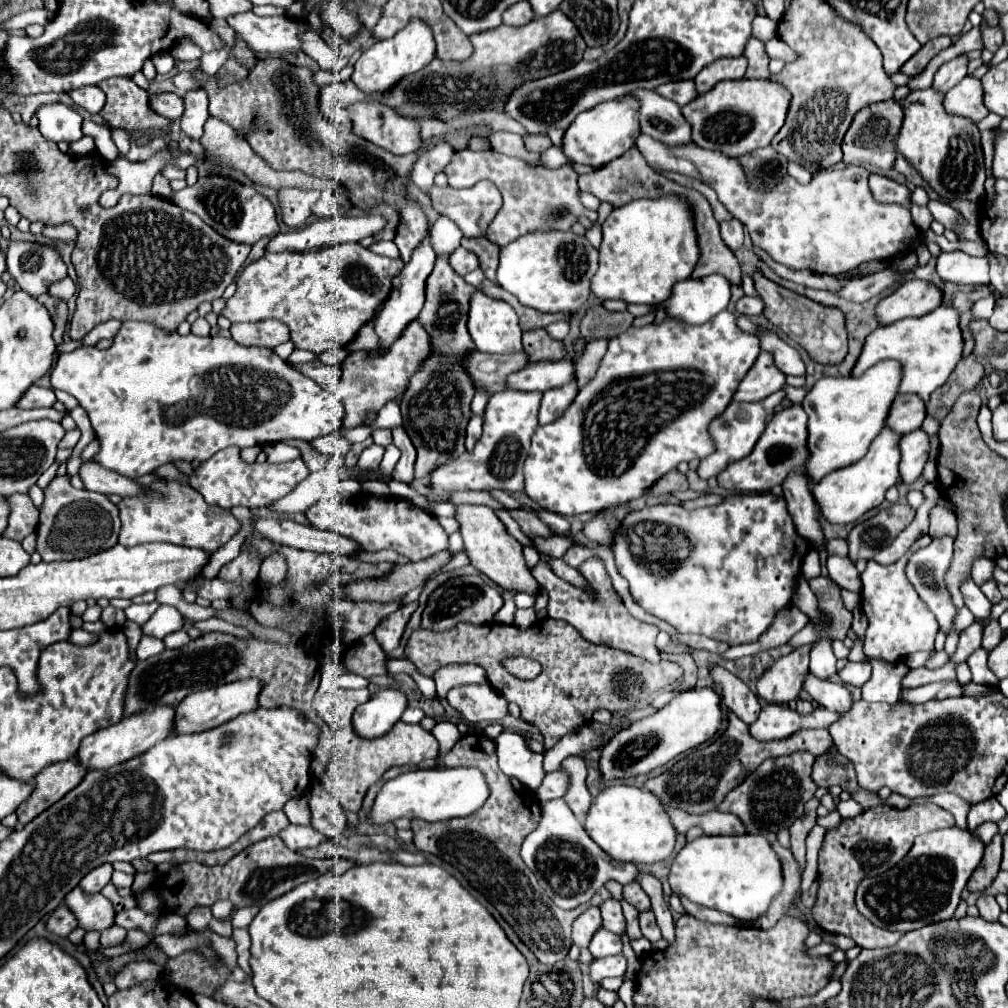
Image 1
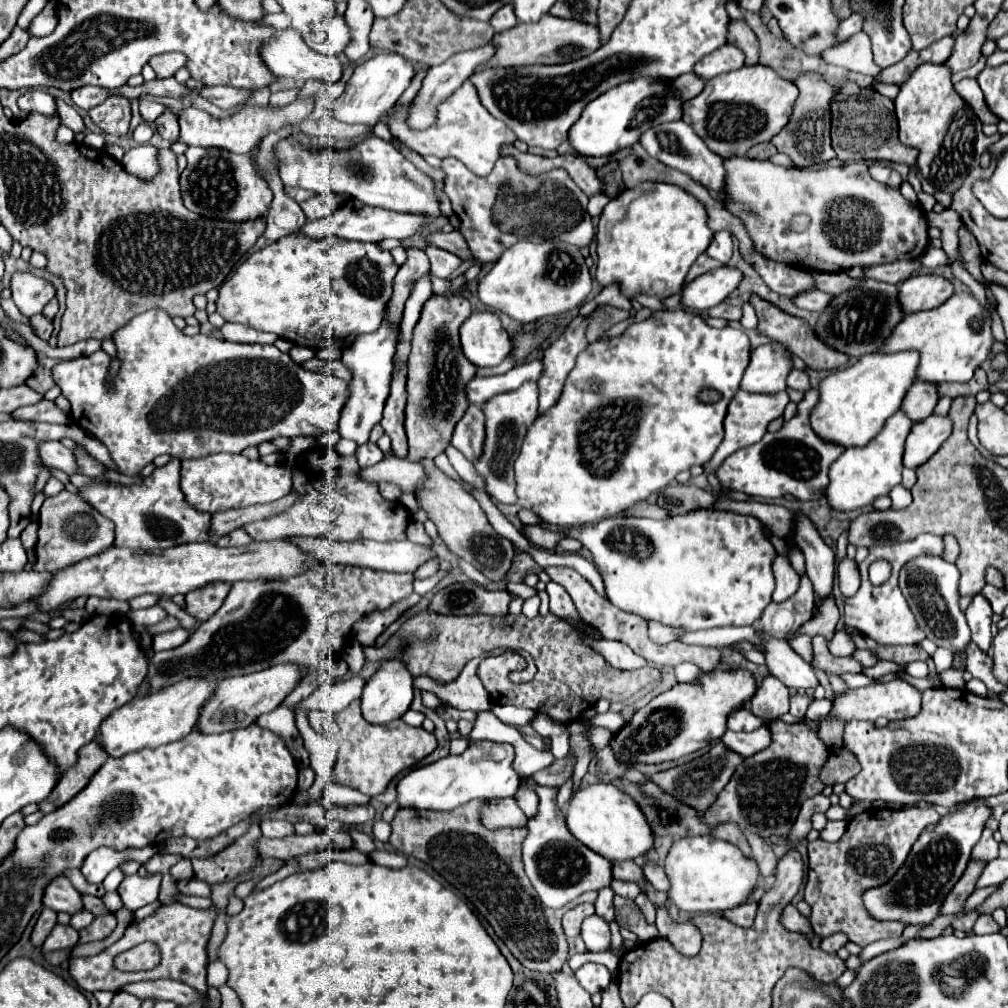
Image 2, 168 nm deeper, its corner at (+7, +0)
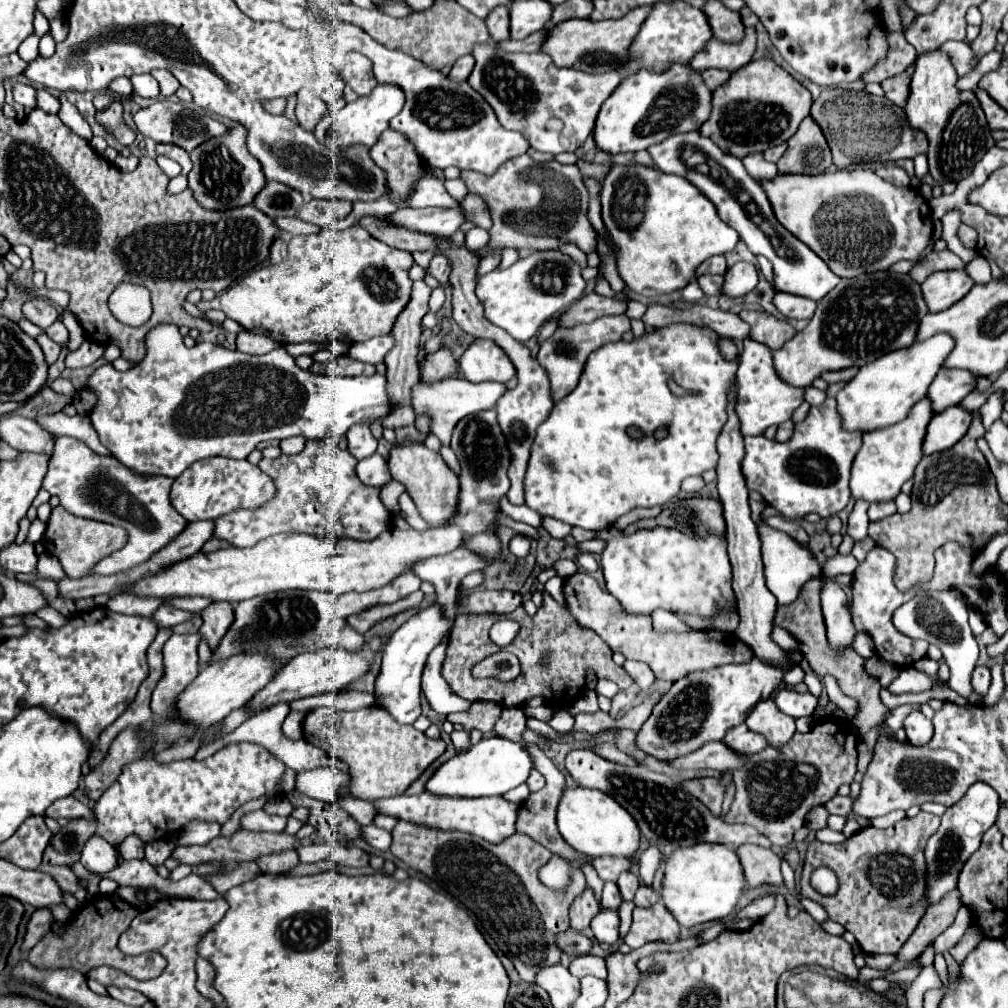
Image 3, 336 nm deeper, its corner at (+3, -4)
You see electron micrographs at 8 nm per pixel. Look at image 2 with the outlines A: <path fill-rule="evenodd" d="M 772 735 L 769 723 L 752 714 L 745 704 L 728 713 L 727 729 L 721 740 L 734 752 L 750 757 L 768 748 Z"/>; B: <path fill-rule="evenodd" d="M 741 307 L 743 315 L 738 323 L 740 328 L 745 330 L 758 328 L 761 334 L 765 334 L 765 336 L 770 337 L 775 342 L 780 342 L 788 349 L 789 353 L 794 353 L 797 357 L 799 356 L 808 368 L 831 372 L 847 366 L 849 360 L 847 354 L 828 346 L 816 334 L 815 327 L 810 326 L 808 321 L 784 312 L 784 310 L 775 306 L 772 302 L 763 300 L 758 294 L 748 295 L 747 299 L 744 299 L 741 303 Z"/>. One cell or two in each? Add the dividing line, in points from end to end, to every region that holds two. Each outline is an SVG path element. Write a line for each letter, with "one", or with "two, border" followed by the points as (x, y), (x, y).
A: two, border (764, 723), (749, 731), (726, 729)
B: two, border (747, 298), (754, 308), (757, 317), (757, 327)

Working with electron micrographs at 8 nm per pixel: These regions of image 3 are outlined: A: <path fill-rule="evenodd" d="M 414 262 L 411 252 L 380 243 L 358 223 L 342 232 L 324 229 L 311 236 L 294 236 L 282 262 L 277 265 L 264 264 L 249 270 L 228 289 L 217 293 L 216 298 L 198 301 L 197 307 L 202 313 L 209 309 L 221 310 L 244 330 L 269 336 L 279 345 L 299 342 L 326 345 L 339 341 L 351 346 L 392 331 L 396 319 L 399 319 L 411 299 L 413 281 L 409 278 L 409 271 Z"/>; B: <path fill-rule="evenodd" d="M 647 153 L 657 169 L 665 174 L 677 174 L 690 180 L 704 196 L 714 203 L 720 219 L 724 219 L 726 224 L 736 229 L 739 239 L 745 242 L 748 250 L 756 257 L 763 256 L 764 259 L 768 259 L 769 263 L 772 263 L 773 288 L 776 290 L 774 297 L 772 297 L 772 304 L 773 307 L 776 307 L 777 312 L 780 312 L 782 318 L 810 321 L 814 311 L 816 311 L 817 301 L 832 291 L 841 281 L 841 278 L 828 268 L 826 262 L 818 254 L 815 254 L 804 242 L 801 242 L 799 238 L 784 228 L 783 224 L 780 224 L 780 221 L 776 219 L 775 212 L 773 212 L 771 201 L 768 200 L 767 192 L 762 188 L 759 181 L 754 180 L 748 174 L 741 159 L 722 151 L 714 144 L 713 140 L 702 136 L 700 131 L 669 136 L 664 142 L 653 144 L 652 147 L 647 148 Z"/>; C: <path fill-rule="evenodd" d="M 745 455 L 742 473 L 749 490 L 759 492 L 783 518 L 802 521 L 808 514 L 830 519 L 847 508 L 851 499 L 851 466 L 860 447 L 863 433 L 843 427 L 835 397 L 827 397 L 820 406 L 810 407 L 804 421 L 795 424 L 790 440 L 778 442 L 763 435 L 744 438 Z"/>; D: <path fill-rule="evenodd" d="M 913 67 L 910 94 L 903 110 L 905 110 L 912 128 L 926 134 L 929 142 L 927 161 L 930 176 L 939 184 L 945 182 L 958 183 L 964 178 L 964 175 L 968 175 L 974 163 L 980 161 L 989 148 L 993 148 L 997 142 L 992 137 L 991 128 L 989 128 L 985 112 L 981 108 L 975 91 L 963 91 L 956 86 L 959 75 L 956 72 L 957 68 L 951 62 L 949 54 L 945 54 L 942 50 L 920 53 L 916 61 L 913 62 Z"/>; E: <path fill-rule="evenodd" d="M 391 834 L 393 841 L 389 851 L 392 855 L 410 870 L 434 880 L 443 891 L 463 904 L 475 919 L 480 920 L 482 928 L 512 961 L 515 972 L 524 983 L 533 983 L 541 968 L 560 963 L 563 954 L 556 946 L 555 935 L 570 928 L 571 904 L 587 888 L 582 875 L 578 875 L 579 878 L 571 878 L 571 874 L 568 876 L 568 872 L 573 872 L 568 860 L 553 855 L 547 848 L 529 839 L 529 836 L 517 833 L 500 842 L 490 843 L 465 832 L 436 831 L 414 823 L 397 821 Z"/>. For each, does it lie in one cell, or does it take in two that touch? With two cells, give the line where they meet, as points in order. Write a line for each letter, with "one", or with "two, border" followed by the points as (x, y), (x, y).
A: one
B: two, border (776, 291), (785, 291), (816, 301)
C: one
D: one
E: two, border (553, 855), (538, 871), (539, 879), (551, 888), (560, 889), (567, 885), (570, 877)

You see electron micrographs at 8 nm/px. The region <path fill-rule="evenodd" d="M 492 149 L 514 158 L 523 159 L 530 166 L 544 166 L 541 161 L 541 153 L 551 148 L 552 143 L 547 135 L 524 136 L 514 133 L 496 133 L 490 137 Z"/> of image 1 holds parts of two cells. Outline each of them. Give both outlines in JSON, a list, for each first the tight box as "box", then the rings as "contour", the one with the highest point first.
[{"box":[490,133,544,166],"contour":[[[496,133],[490,137],[492,149],[514,158],[523,159],[530,166],[544,166],[541,161],[541,153],[530,152],[525,148],[521,135],[514,133]]]},{"box":[522,134,552,152],"contour":[[[526,134],[522,136],[523,143],[525,145],[525,148],[529,150],[530,152],[545,152],[548,148],[551,148],[552,143],[551,139],[549,139],[548,134],[547,135],[531,135]]]}]

